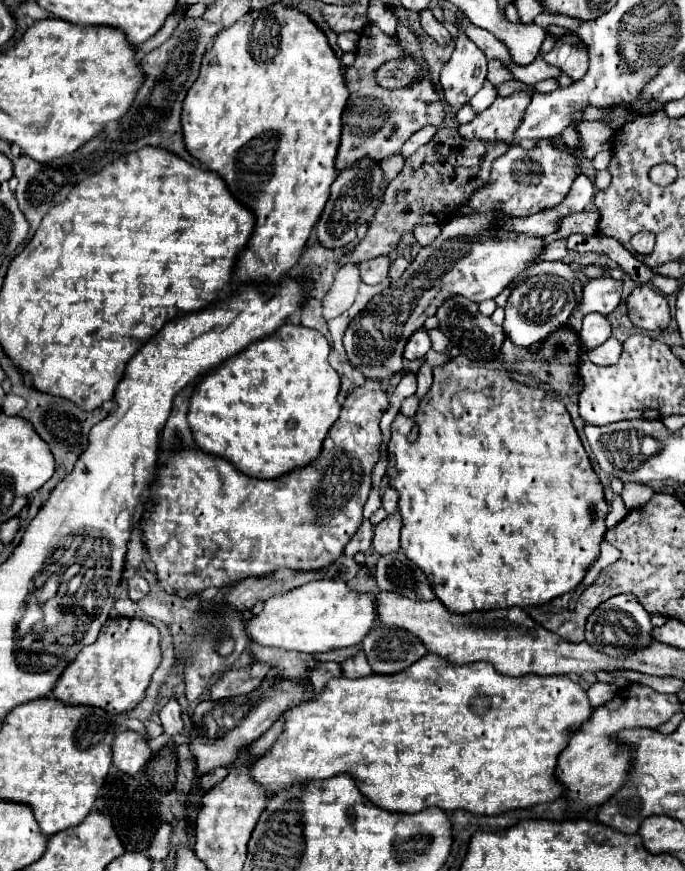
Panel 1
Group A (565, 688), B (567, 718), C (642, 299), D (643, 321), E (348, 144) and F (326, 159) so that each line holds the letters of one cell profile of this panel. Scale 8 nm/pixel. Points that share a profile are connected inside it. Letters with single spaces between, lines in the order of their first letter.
A B
C D
E
F

